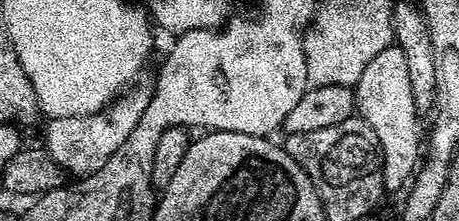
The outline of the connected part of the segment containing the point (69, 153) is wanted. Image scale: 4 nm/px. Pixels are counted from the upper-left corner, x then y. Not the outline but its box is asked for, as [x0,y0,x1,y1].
[44,81,154,176]

